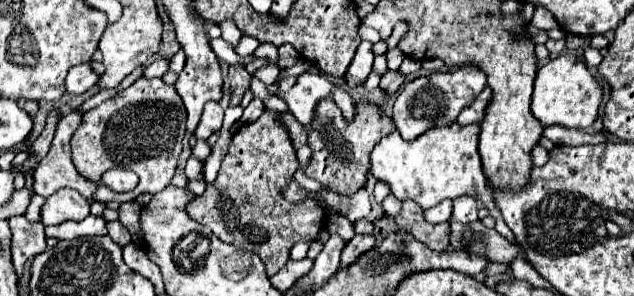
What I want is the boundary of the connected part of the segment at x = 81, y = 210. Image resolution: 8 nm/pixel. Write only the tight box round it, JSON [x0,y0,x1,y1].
[40,188,90,224]

